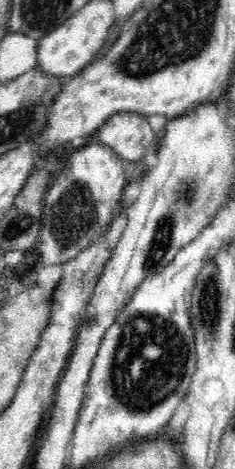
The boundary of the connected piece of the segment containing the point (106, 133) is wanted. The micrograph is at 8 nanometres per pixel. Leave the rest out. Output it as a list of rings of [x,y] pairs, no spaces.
[[[132,112],[112,115],[95,134],[95,139],[131,163],[144,158],[144,151],[158,137],[146,116]]]

